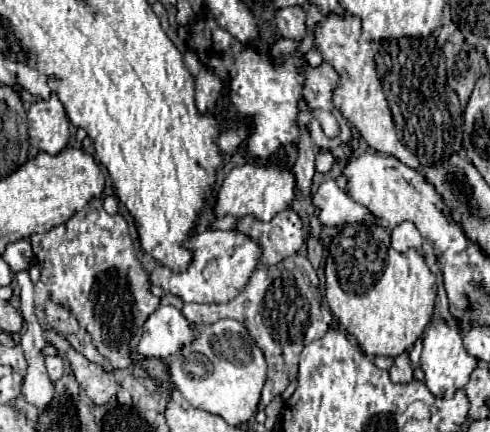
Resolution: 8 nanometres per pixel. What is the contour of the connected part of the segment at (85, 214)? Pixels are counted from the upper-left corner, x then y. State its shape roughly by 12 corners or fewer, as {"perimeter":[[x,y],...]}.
{"perimeter":[[97,198],[29,241],[51,301],[111,371],[159,307]]}

